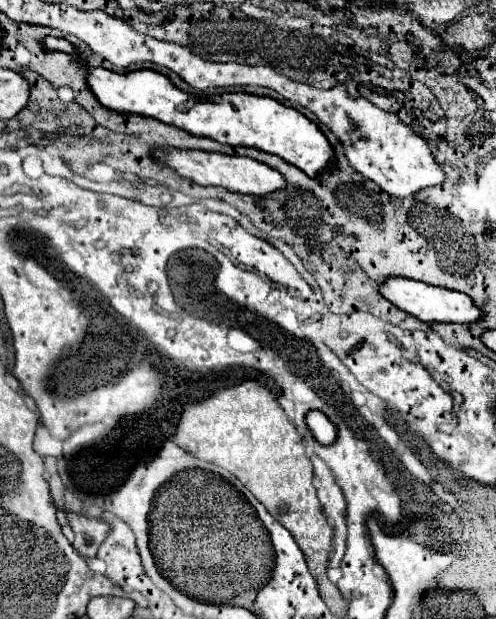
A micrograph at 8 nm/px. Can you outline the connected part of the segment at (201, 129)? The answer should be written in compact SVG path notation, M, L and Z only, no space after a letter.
M88 64L86 68L88 68L88 86L92 88L96 100L100 100L104 108L114 110L118 114L150 116L164 124L182 128L194 136L206 136L230 146L254 146L262 152L284 158L286 162L294 164L296 168L300 168L302 172L314 178L334 164L332 146L328 144L326 136L318 130L318 126L298 110L288 108L274 98L254 96L248 92L232 92L200 102L190 110L184 110L184 104L188 102L190 96L180 88L176 88L168 80L168 76L156 70L136 70L128 74L116 74L112 70L92 68Z

